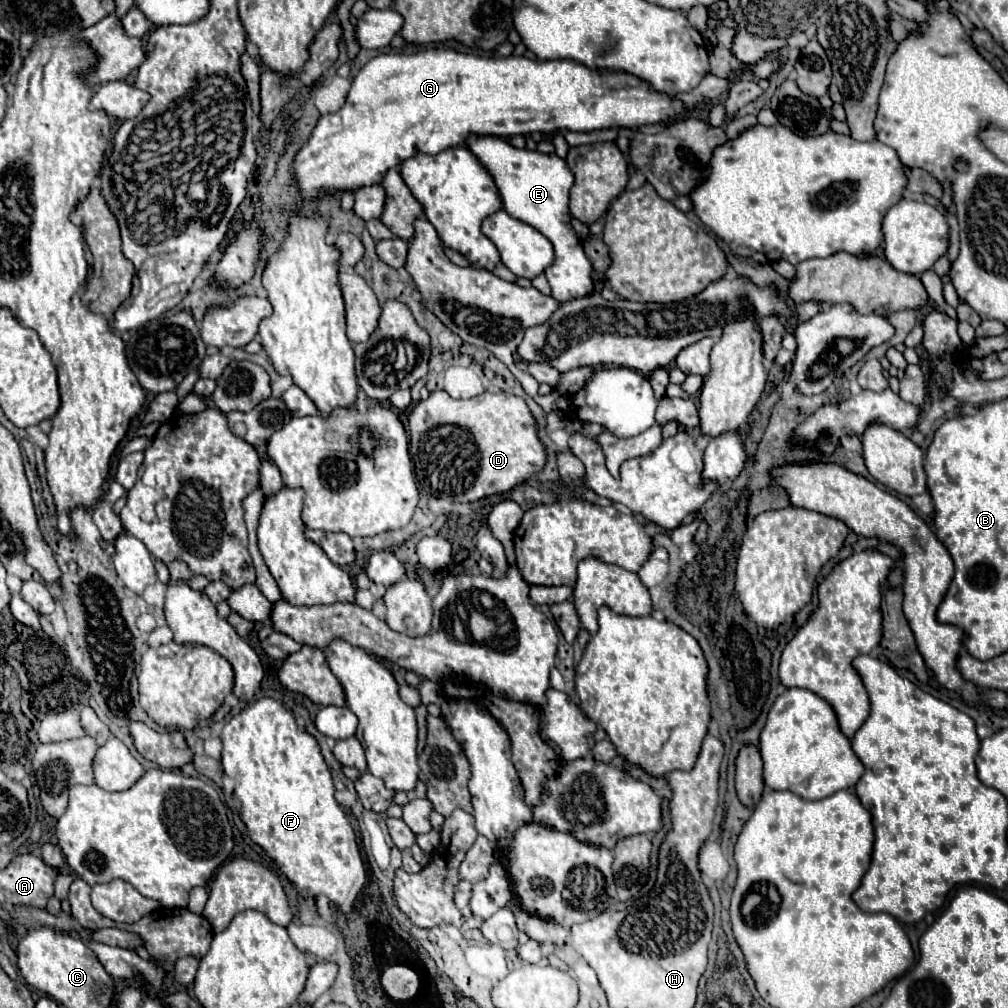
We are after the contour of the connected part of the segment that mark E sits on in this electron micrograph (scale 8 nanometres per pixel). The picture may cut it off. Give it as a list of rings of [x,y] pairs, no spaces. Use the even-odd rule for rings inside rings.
[[[488,135],[488,139],[468,139],[466,147],[492,175],[502,199],[502,209],[514,219],[520,219],[538,229],[552,243],[554,261],[544,271],[552,287],[552,297],[568,301],[590,295],[594,289],[590,279],[592,263],[584,255],[584,249],[570,227],[572,217],[568,211],[568,191],[574,183],[574,175],[568,169],[566,161],[560,159],[556,153],[546,155],[540,151],[512,147],[506,139],[492,139],[492,135]]]

